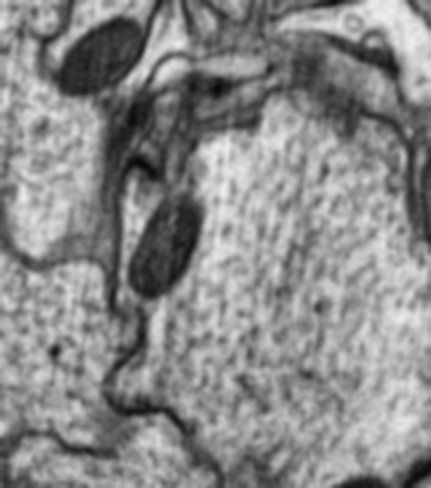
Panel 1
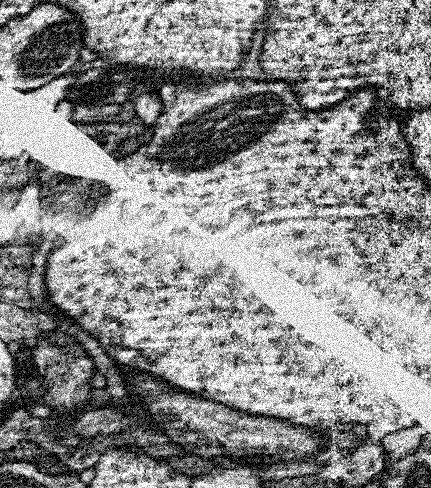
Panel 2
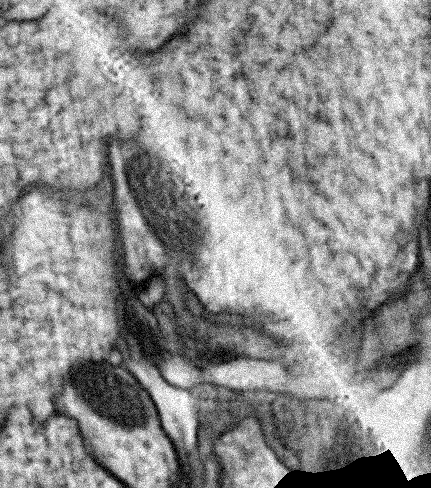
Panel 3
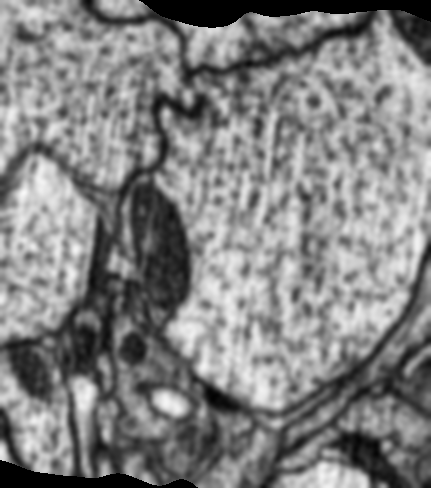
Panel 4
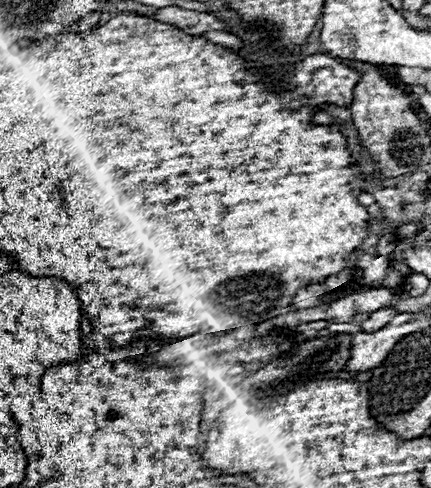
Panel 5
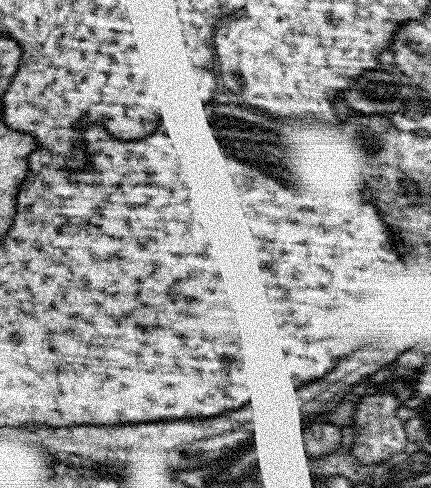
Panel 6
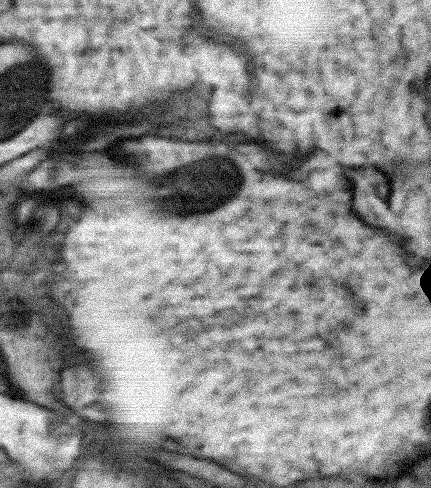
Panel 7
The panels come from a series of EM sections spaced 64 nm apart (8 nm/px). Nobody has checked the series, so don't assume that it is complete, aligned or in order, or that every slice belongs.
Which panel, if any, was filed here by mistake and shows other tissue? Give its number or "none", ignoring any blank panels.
none

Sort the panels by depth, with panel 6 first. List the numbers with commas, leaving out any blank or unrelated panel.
6, 4, 2, 3, 1, 7, 5

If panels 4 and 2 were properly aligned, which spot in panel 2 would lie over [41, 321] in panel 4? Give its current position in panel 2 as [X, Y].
[105, 42]

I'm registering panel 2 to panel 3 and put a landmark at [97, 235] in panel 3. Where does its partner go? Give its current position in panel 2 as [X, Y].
[213, 51]

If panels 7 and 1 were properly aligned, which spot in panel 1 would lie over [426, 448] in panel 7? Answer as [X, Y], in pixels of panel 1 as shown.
[397, 485]

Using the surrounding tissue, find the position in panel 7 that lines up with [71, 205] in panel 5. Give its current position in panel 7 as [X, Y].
[346, 293]

